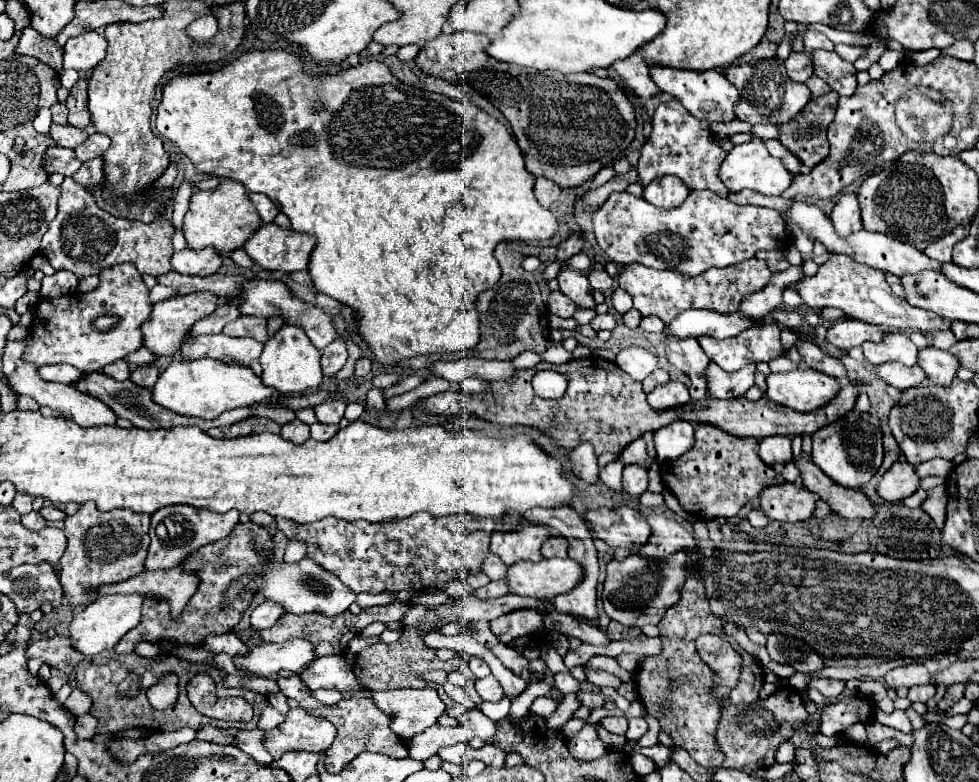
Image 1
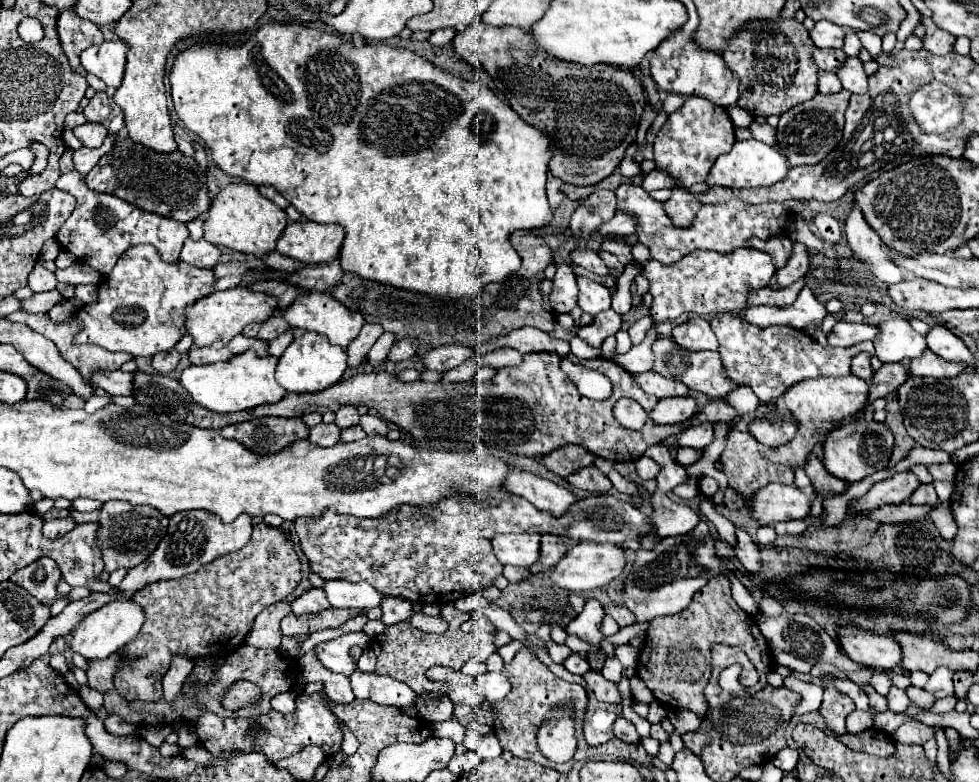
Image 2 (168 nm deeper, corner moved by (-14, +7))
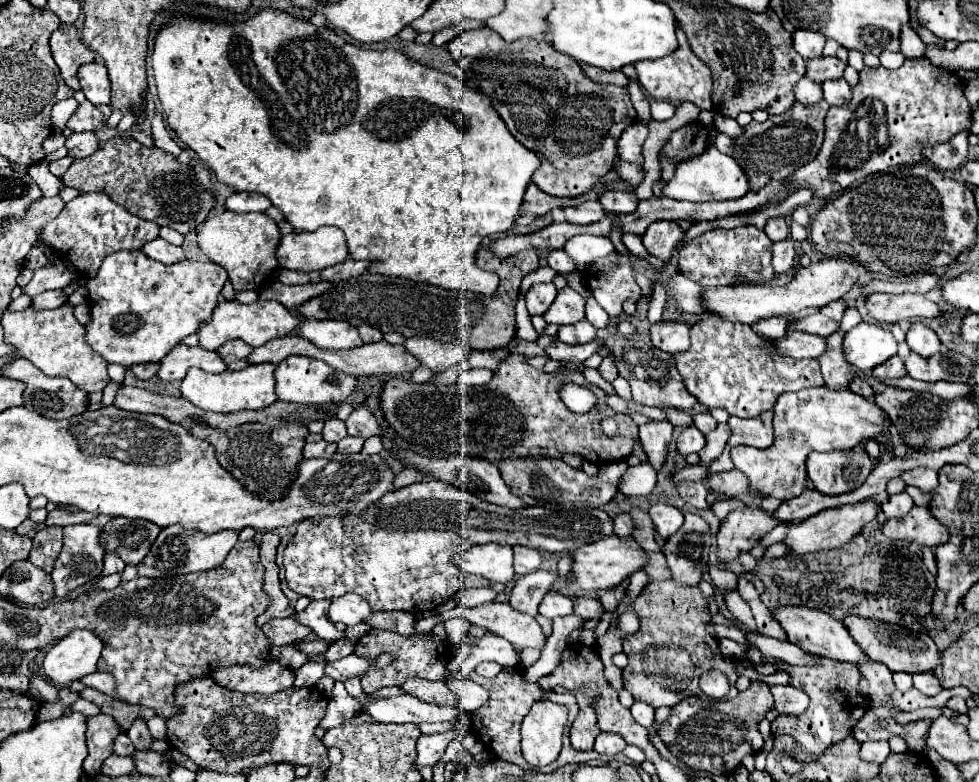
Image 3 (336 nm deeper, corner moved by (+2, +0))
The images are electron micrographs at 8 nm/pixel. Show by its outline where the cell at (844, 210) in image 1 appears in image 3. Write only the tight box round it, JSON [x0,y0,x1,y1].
[702,256,860,324]

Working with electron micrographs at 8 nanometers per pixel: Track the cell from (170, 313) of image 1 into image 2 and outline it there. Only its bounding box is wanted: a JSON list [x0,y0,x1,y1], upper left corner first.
[186,287,280,345]

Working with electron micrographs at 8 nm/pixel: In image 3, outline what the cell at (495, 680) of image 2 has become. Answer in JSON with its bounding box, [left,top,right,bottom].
[448,680,488,712]

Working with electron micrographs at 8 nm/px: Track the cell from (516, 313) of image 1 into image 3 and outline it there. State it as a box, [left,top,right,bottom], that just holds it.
[298,246,538,350]

